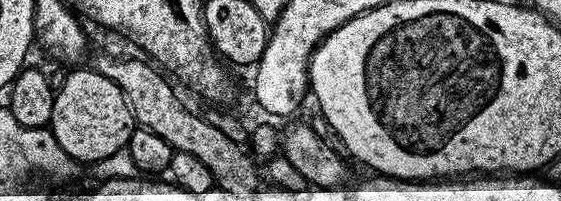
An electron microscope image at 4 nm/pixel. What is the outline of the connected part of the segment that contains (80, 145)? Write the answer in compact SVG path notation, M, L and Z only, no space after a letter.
M95 69L70 72L55 96L50 130L72 159L91 165L127 148L134 130L132 111L122 89L102 72Z

